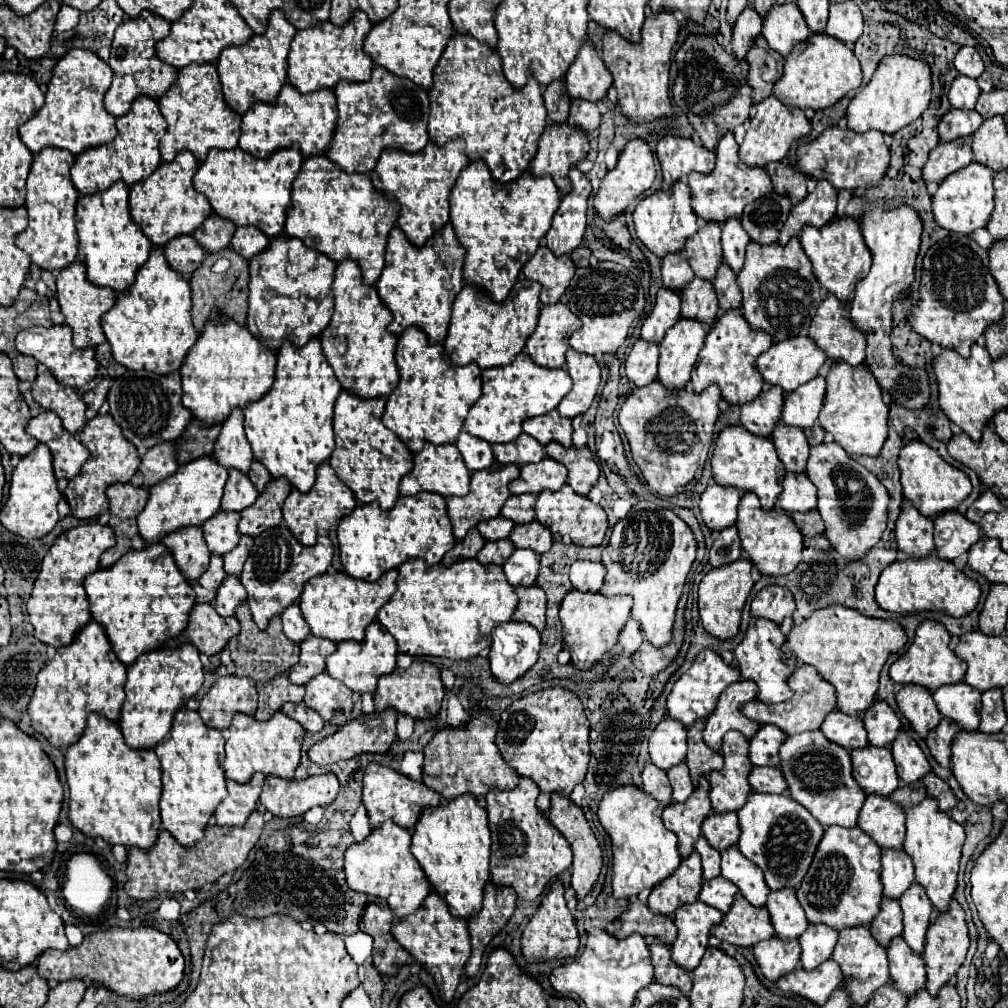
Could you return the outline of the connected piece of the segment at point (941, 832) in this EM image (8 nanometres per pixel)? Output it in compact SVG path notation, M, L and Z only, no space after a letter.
M927 795L921 803L909 807L905 811L905 815L907 815L907 835L905 835L903 849L913 859L915 879L917 879L917 883L921 883L925 887L935 909L945 911L945 909L949 909L949 903L957 889L957 871L959 871L965 831L957 821L953 821L949 817L949 813L939 809L937 799L931 795Z

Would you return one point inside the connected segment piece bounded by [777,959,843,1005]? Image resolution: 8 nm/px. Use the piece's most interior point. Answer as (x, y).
(817, 984)

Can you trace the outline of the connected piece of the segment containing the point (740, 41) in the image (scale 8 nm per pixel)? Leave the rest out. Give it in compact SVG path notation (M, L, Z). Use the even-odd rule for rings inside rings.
M747 5L733 25L731 43L733 43L733 53L737 55L737 59L745 59L745 53L751 47L751 41L759 33L761 33L761 15L753 9L753 5Z

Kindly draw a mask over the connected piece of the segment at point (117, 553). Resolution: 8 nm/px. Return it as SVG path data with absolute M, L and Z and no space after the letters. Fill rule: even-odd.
M115 483L109 485L107 497L109 497L109 511L111 511L109 525L115 531L117 545L101 555L101 563L99 563L101 567L115 563L131 549L145 547L145 539L139 535L135 519L139 511L145 507L149 499L149 491L145 487L135 487L131 483Z

